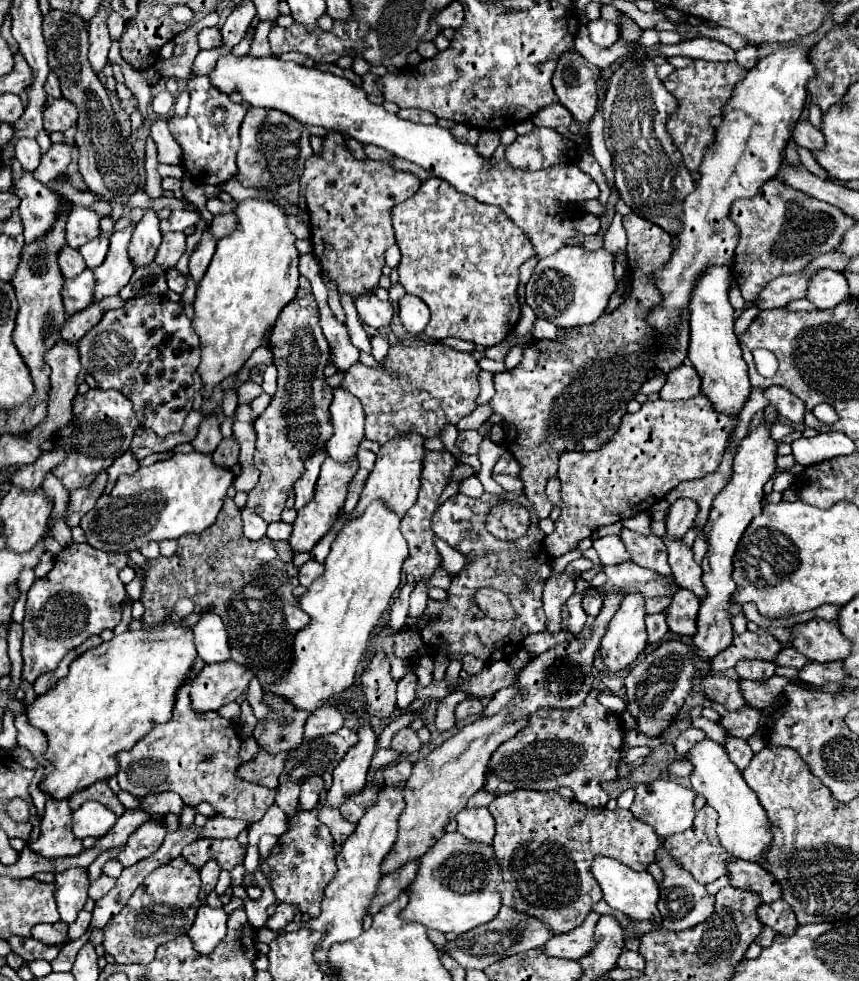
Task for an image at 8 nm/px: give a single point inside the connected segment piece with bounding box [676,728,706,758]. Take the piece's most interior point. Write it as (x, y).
(688, 738)

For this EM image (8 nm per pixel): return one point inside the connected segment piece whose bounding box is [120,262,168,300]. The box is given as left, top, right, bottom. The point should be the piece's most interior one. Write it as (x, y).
(150, 280)

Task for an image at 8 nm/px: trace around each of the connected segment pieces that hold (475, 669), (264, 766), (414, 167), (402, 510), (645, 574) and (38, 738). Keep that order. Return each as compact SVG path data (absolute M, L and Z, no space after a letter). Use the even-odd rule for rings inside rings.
M466 656L466 658L462 658L462 668L464 668L470 676L472 676L472 674L478 674L484 666L486 666L486 664L484 664L482 660L474 658L474 656Z
M260 750L256 760L244 764L244 766L238 766L236 770L236 776L240 780L246 780L246 782L252 782L252 784L260 784L260 786L266 786L266 788L276 788L278 786L278 776L284 768L284 756L286 752L280 752L276 756Z
M400 158L400 160L394 160L394 162L392 162L392 166L394 166L394 168L400 168L400 170L406 170L406 172L416 174L422 182L430 178L430 172L426 172L422 166L418 166L418 164L414 164L414 162L408 162L408 160L402 160L402 158Z
M404 434L398 436L396 440L392 440L392 448L382 448L378 452L378 460L374 470L370 472L370 478L362 490L362 498L358 502L358 506L354 508L352 518L358 518L370 502L374 500L382 500L384 506L388 506L392 512L396 512L400 518L406 514L406 510L416 502L418 498L418 488L420 488L420 472L422 472L422 458L426 448L422 446L424 438L420 434Z
M624 562L618 566L606 566L604 568L608 580L602 586L608 592L616 592L616 590L636 590L640 594L644 594L646 598L654 598L654 596L672 596L680 590L680 586L676 586L676 582L672 582L672 576L662 576L654 570L642 568L634 562Z
M18 714L14 718L14 726L18 730L18 746L30 750L32 756L44 766L44 772L48 774L52 770L52 764L48 764L44 760L44 752L46 752L46 738L44 738L44 734L40 730L36 730L34 726L30 726L24 714Z

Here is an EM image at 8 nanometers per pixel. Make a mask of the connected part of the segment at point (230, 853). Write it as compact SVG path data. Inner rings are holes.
M196 840L188 844L182 850L182 858L196 866L202 868L208 860L216 860L224 870L232 870L236 864L242 864L246 856L246 846L242 846L238 840Z

